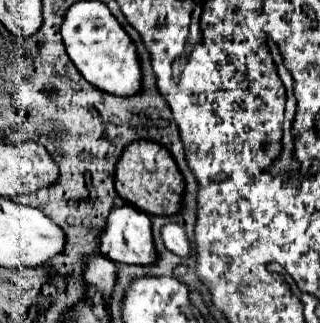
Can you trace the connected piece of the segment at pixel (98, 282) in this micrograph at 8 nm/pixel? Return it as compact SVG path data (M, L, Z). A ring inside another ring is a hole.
M91 256L87 258L85 282L91 282L95 288L103 290L103 294L111 294L117 282L117 266L107 256Z

